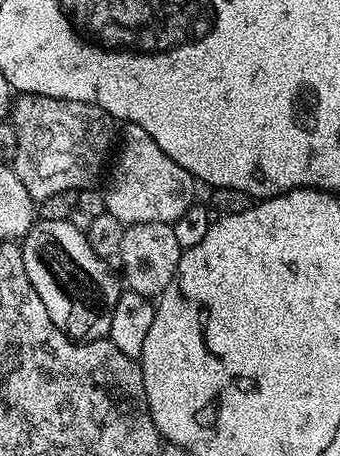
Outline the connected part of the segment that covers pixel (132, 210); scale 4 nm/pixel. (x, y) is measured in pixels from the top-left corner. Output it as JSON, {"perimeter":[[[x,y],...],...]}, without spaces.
{"perimeter":[[[127,123],[122,126],[123,146],[111,173],[111,182],[105,186],[107,212],[117,215],[126,226],[137,223],[165,223],[171,225],[190,205],[196,204],[197,182],[185,167],[173,163],[157,143],[149,136],[149,131]]]}

